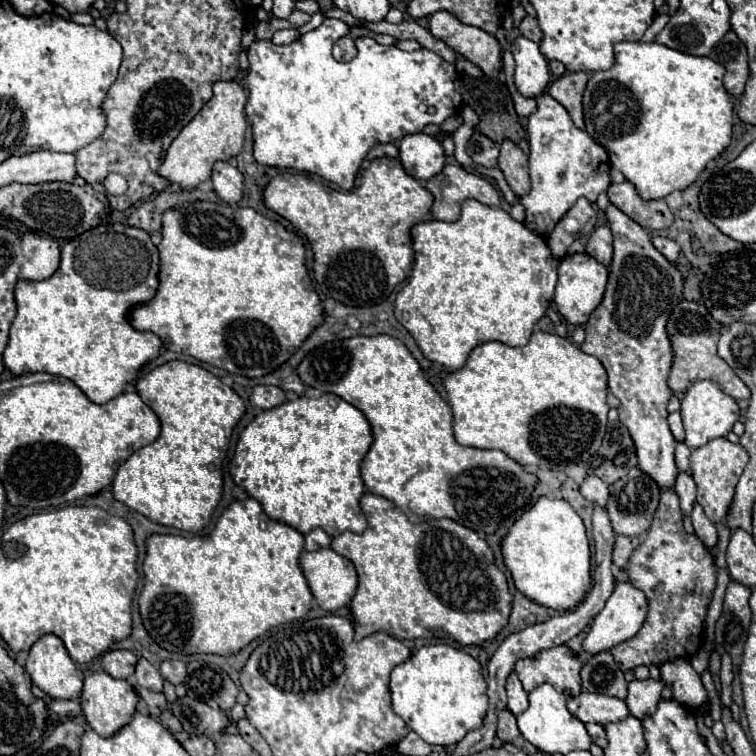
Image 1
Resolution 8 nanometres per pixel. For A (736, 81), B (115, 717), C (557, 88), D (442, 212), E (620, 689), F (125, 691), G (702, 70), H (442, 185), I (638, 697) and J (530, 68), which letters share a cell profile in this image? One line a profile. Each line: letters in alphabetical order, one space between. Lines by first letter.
A
B F
C
D H
E
G
I
J

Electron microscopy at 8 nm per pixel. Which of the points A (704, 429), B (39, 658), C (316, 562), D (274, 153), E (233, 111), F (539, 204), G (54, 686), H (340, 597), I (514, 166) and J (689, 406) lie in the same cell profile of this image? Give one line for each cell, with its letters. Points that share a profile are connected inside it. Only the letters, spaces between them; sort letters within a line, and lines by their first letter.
A J
B G
C H
D
E
F
I

